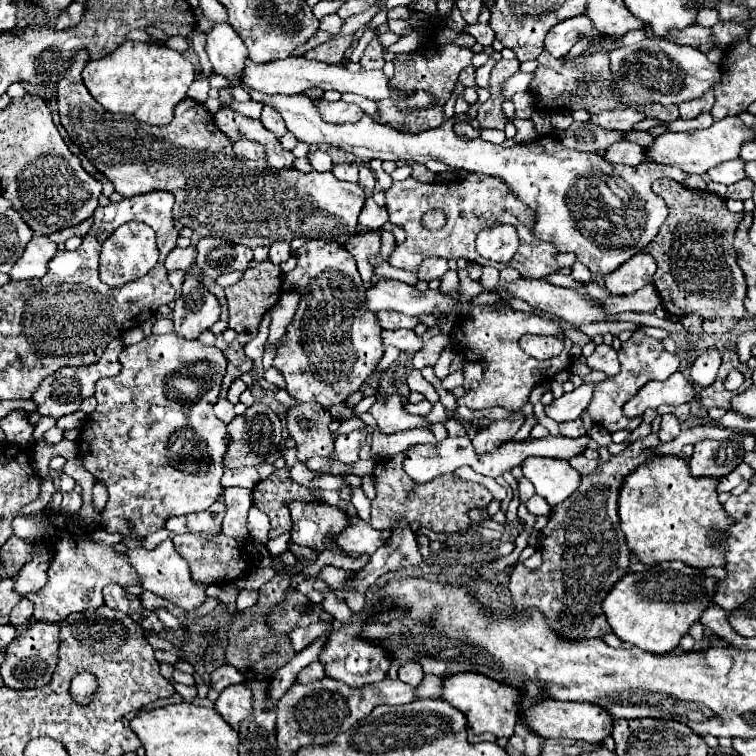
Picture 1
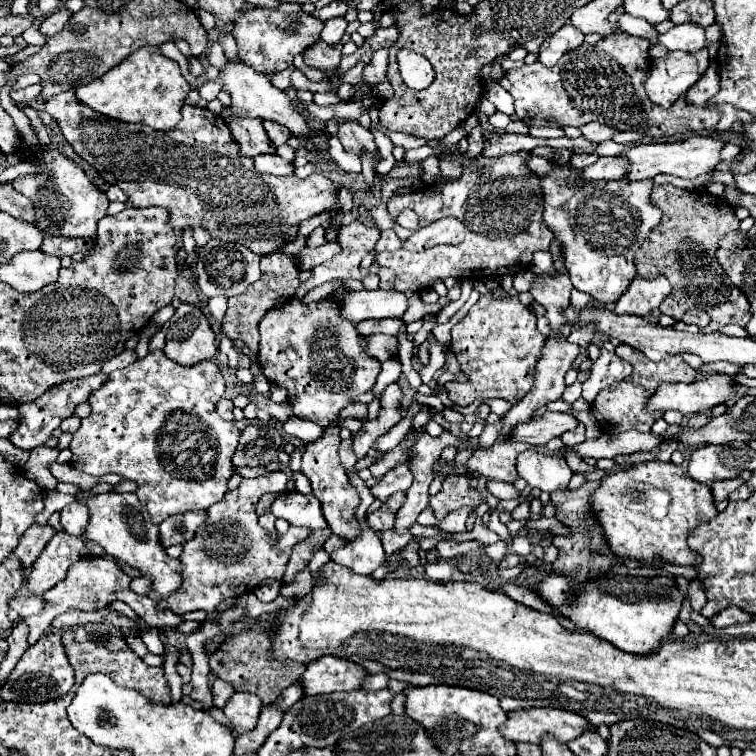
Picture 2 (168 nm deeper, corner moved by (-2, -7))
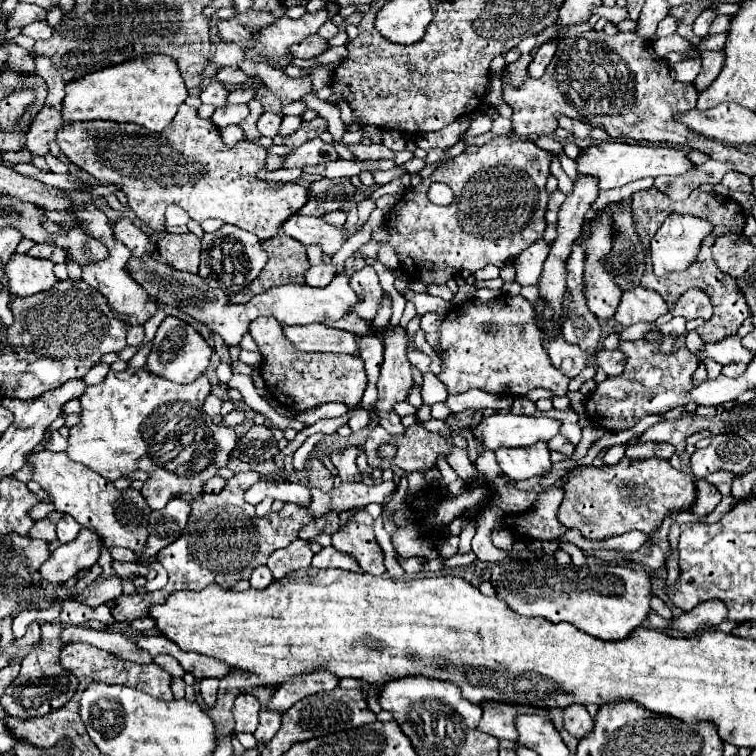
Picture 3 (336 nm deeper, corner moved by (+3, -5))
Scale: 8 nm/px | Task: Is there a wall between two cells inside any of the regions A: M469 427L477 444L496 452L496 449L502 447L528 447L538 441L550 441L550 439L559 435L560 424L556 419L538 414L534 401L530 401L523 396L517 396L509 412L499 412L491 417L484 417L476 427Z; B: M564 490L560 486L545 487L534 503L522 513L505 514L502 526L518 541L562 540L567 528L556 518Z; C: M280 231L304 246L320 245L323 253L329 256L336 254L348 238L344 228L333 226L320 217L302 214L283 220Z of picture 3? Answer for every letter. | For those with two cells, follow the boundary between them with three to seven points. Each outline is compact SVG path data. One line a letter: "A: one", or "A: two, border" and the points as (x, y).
A: two, border (509, 412), (526, 415), (538, 414)
B: one
C: one

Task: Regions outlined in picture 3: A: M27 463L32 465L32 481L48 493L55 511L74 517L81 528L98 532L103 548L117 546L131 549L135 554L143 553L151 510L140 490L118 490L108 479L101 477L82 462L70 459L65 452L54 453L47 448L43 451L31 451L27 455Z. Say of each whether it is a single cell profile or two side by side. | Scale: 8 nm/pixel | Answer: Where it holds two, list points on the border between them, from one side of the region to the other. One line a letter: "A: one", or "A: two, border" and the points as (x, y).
A: one

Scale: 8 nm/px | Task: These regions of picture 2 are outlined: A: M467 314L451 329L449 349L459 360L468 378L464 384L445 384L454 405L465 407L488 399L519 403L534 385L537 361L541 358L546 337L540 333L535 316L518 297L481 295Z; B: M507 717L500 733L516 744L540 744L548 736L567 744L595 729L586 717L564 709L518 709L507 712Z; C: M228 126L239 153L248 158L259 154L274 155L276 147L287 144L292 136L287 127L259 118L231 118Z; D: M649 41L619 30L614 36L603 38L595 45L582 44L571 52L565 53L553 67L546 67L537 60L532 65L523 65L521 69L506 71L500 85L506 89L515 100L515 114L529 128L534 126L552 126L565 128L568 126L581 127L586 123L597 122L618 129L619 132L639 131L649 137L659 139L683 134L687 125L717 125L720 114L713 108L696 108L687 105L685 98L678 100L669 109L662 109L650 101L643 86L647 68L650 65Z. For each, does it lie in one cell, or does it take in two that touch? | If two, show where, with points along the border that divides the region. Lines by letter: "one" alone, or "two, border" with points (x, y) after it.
A: one
B: one
C: two, border (262, 120), (261, 124), (268, 138), (276, 146)
D: one

